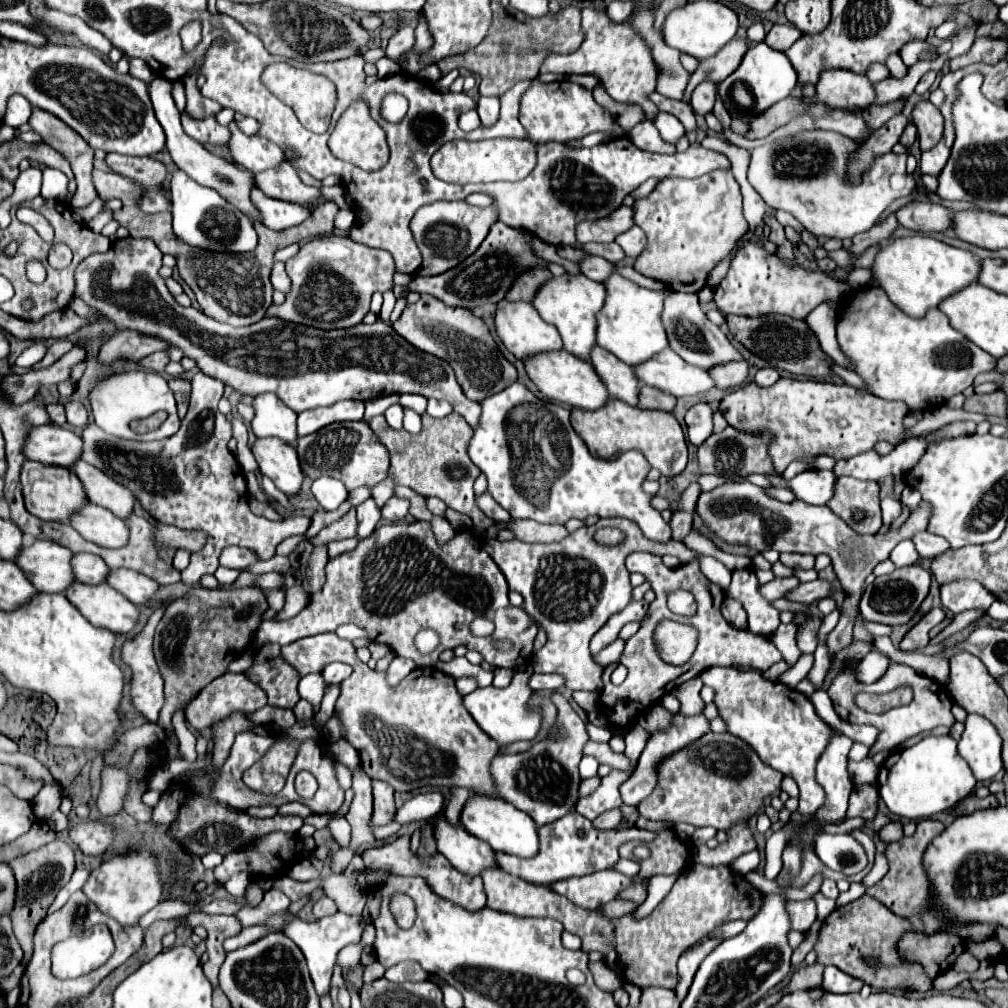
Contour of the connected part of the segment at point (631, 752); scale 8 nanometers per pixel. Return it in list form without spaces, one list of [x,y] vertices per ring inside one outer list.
[[[632,724],[632,726],[628,726],[624,740],[626,740],[626,750],[624,750],[624,754],[630,758],[630,764],[636,764],[638,758],[640,758],[640,752],[642,752],[644,746],[646,746],[648,734],[646,734],[638,724]]]

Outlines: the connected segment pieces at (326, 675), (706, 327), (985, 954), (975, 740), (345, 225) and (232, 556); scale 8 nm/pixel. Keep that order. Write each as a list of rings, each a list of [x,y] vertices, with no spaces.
[[[332,662],[322,670],[322,678],[326,684],[340,684],[352,674],[352,668],[344,662]]]
[[[674,292],[672,296],[668,296],[668,300],[664,302],[664,310],[662,310],[662,320],[668,332],[668,340],[670,340],[670,348],[674,352],[678,352],[688,364],[700,366],[704,370],[710,370],[718,364],[728,364],[734,360],[744,360],[744,356],[732,346],[732,342],[728,340],[728,336],[722,332],[720,326],[712,324],[704,310],[698,304],[698,294],[682,294],[682,292]]]
[[[994,936],[988,938],[988,940],[984,940],[984,942],[968,942],[966,944],[966,952],[970,952],[972,956],[976,956],[978,960],[994,960],[1000,954],[1002,948],[1004,946]]]
[[[968,714],[964,726],[966,726],[964,734],[958,742],[960,756],[970,764],[976,780],[980,780],[980,782],[994,780],[996,774],[1002,770],[1002,738],[1000,738],[1000,734],[996,732],[996,728],[986,718],[980,718],[976,714]]]
[[[342,210],[342,212],[338,212],[338,216],[336,216],[336,228],[338,230],[350,230],[352,228],[352,224],[354,224],[354,212],[346,212],[346,210]]]
[[[240,546],[224,548],[224,552],[220,556],[220,564],[226,568],[234,568],[234,570],[246,570],[246,568],[254,566],[256,562],[260,562],[260,558],[252,550],[240,548]]]

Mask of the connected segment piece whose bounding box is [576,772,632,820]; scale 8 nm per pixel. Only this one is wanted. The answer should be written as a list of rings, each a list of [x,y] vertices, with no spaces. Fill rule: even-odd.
[[[620,772],[620,776],[606,776],[602,778],[602,784],[598,790],[586,798],[580,798],[576,804],[576,812],[582,814],[588,820],[594,820],[606,810],[622,808],[624,802],[620,800],[620,784],[630,778],[632,772]]]

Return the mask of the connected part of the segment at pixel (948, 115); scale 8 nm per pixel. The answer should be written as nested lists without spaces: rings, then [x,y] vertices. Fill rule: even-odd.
[[[946,100],[946,102],[940,106],[940,112],[942,112],[942,116],[944,116],[944,120],[946,120],[944,136],[942,136],[942,140],[940,140],[938,146],[934,146],[934,148],[928,150],[928,152],[922,152],[922,158],[920,158],[920,170],[922,170],[922,174],[930,174],[930,176],[940,176],[944,164],[948,162],[952,144],[954,144],[952,102]]]

